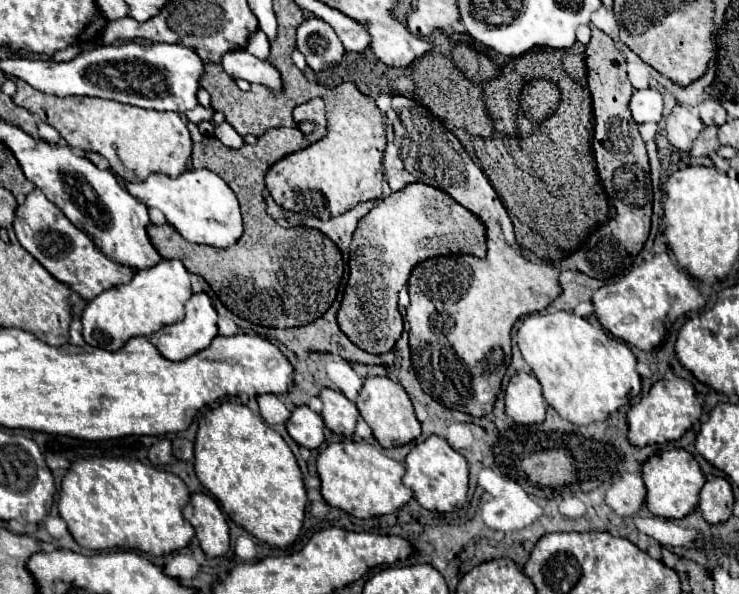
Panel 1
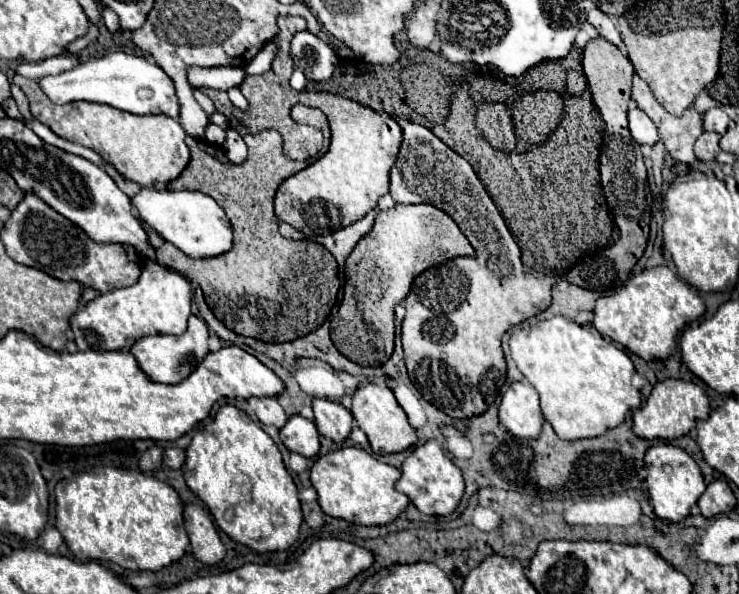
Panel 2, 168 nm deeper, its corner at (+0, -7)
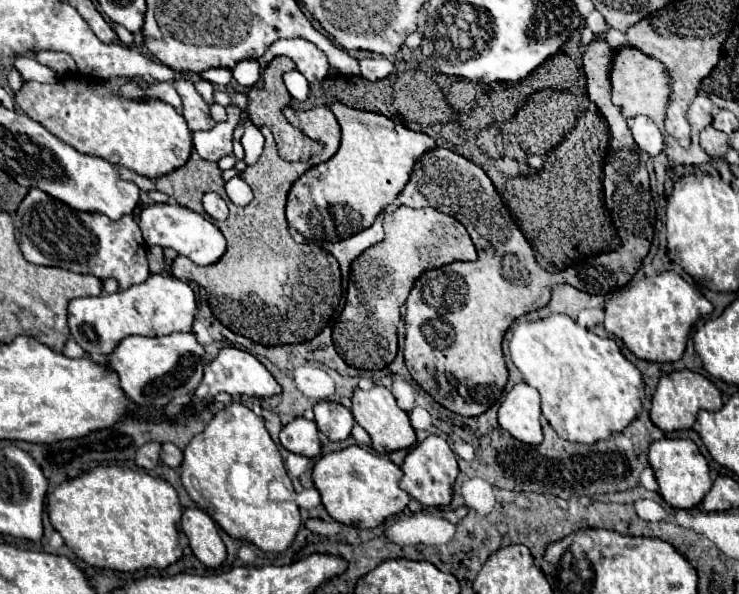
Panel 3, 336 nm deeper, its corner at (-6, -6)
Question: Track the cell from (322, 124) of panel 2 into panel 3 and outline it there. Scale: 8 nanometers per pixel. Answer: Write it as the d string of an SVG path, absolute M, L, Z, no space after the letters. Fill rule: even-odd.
M318 106L312 110L292 110L292 124L304 134L322 140L326 148L308 161L286 162L276 150L272 132L268 128L262 128L262 134L266 138L264 152L260 154L258 162L246 166L242 174L242 180L254 192L254 198L248 206L236 206L234 202L230 202L218 162L208 162L200 158L196 150L182 168L156 180L156 188L178 204L202 204L202 196L206 192L216 192L220 198L226 200L230 208L230 214L224 220L228 238L226 254L216 264L206 268L186 260L182 264L184 274L174 276L204 286L208 292L212 314L232 332L242 334L264 346L312 340L326 328L342 296L342 278L336 258L332 258L332 254L328 254L316 244L296 244L284 218L284 204L290 186L306 170L336 154L340 146L340 126L328 106ZM322 114L326 114L324 120Z

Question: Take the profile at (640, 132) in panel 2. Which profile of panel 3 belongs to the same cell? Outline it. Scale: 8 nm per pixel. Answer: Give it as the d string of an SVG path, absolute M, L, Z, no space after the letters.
M636 116L628 120L628 126L632 130L632 136L640 150L648 152L650 156L656 156L664 150L664 136L658 130L658 126L648 116Z

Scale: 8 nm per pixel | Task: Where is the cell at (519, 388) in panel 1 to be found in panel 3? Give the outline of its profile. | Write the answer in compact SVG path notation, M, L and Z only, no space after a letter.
M526 382L516 384L502 400L498 410L500 426L524 444L542 442L540 416L540 394Z

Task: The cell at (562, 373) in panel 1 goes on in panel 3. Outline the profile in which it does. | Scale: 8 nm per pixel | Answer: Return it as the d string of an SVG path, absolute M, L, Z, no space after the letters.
M545 306L544 308L517 318L504 336L504 340L506 340L506 336L508 336L508 342L510 342L510 358L512 358L512 362L516 364L516 368L522 372L524 382L530 384L530 386L534 386L534 388L540 392L540 396L542 396L542 414L546 416L546 420L550 422L550 426L558 432L558 436L564 438L564 440L570 440L570 442L592 444L592 442L598 442L598 440L606 440L610 434L622 432L622 430L640 414L640 398L644 398L644 380L642 380L640 370L638 370L630 360L624 358L624 354L620 352L618 344L616 344L612 338L608 338L608 336L600 338L600 336L596 336L592 331L592 323L602 323L604 317L604 308L582 308L582 310L576 314L576 318L570 318L570 316L566 316L566 314L560 314L560 312L548 312Z

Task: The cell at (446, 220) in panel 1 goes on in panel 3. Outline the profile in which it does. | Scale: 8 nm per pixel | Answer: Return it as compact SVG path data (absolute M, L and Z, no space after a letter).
M400 206L392 214L384 214L384 226L386 238L352 262L346 306L332 332L336 352L350 366L362 370L380 370L396 358L400 306L420 274L456 260L476 260L476 248L466 228L456 218L434 208L414 210Z

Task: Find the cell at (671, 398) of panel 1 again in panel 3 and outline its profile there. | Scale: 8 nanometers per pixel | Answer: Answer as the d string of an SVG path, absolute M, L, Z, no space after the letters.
M680 370L680 372L670 372L664 374L658 382L658 388L652 396L652 410L650 410L650 420L654 422L656 428L662 432L674 432L674 430L690 430L696 422L696 414L700 410L720 410L722 406L722 394L720 390L702 374L690 372L690 370Z

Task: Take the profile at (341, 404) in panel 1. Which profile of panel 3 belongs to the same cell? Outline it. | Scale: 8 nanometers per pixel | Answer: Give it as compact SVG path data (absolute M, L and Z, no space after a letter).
M322 400L314 406L314 422L320 432L324 432L330 440L346 440L354 426L354 416L348 408L338 402Z

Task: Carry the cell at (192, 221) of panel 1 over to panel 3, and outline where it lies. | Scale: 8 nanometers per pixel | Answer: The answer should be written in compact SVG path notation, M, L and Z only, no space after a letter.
M146 204L140 210L140 220L138 226L142 230L142 236L146 240L146 244L156 244L156 246L168 246L174 248L178 254L188 256L192 262L200 264L200 266L208 266L214 264L224 252L226 252L226 238L222 234L222 230L208 220L206 216L198 214L192 208L180 206L180 204Z

